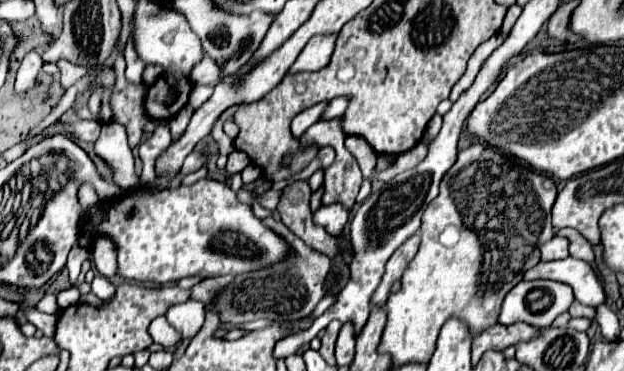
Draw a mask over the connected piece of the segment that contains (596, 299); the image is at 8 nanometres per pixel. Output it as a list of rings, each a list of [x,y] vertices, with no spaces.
[[[572,256],[554,262],[540,262],[532,270],[528,270],[524,278],[526,280],[546,278],[568,284],[574,290],[574,298],[586,306],[598,306],[604,302],[604,288],[598,282],[592,266]]]

